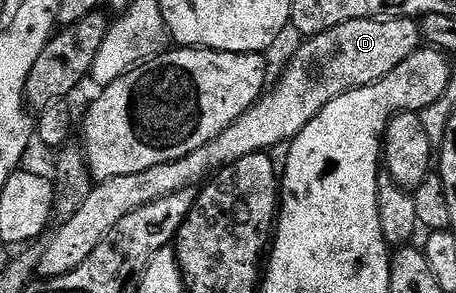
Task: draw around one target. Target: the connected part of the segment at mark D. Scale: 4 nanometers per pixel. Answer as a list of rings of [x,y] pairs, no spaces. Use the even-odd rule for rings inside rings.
[[[364,19],[347,21],[327,33],[306,38],[302,43],[305,44],[294,53],[277,88],[262,94],[250,111],[243,113],[210,143],[195,149],[195,153],[187,153],[187,157],[143,169],[143,173],[100,180],[91,197],[83,201],[79,213],[75,213],[71,221],[60,224],[53,240],[44,246],[37,275],[52,277],[74,271],[95,253],[97,246],[127,213],[135,213],[135,209],[143,209],[143,205],[151,205],[163,197],[196,188],[222,167],[229,167],[243,157],[268,152],[268,147],[277,147],[280,143],[288,144],[321,110],[331,105],[335,97],[387,77],[391,69],[403,65],[411,53],[419,50],[423,40],[420,26],[414,20]]]

